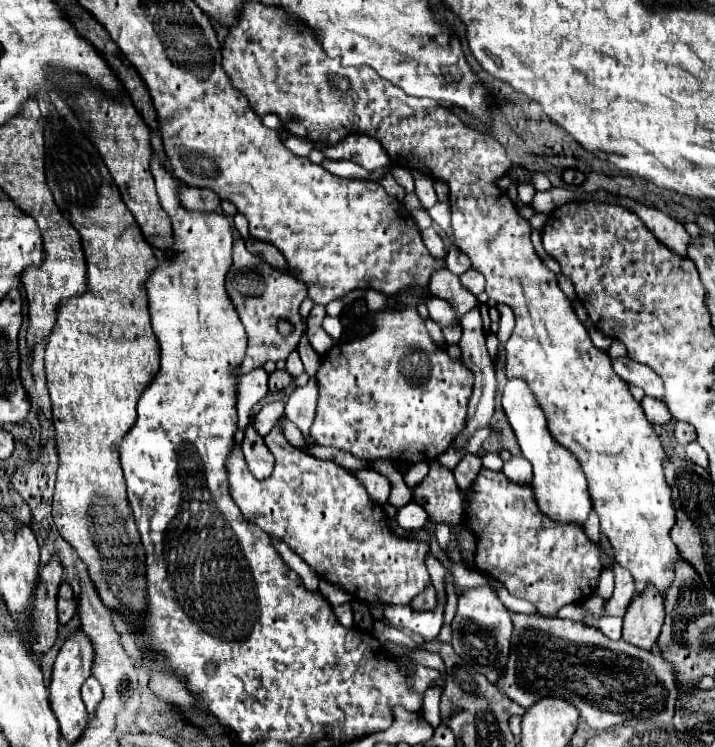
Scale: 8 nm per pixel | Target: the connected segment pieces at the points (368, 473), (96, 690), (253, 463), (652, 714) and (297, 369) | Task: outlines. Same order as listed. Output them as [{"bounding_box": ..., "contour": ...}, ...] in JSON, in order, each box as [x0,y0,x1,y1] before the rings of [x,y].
[{"bounding_box":[354,470,390,504],"contour":[[[358,470],[358,472],[354,472],[354,476],[358,476],[358,480],[362,480],[362,486],[366,488],[368,496],[376,504],[386,504],[388,494],[390,494],[388,478],[384,478],[382,474],[378,474],[374,470]]]},{"bounding_box":[82,676,102,714],"contour":[[[90,676],[90,680],[86,680],[82,684],[82,702],[84,702],[86,710],[90,714],[94,714],[96,708],[98,708],[98,704],[100,704],[100,700],[102,700],[102,688],[100,688],[98,680]]]},{"bounding_box":[242,426,274,480],"contour":[[[246,426],[246,430],[244,430],[242,450],[244,450],[244,456],[246,456],[246,462],[248,462],[250,472],[252,472],[258,480],[264,480],[264,478],[268,478],[268,476],[272,474],[274,456],[272,456],[270,450],[266,448],[262,436],[260,436],[252,426]]]},{"bounding_box":[498,614,678,730],"contour":[[[512,614],[514,632],[512,632],[512,648],[506,672],[498,680],[498,688],[510,696],[516,704],[530,708],[536,700],[546,696],[564,698],[580,710],[580,718],[594,730],[608,730],[620,726],[628,720],[644,720],[654,718],[660,722],[672,722],[674,706],[678,700],[678,686],[674,680],[674,672],[670,672],[670,664],[662,660],[662,656],[650,650],[642,650],[630,646],[628,642],[610,640],[598,628],[584,626],[574,620],[558,620],[546,616],[526,616],[526,614]]]},{"bounding_box":[285,352,304,378],"contour":[[[294,352],[294,354],[290,354],[288,359],[286,360],[285,370],[294,376],[294,378],[298,378],[302,372],[304,372],[304,365],[300,362],[300,356],[298,356],[298,352]]]}]

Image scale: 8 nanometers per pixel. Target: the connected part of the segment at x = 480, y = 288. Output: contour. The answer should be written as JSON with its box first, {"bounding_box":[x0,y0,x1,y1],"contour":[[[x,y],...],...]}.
{"bounding_box":[468,270,484,296],"contour":[[[468,270],[468,290],[476,296],[480,292],[484,292],[484,276],[476,270]]]}

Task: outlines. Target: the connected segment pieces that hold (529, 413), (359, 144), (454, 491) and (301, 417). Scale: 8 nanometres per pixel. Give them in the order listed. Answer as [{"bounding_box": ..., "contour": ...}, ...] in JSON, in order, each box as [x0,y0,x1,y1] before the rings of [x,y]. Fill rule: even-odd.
[{"bounding_box":[502,380,592,526],"contour":[[[508,380],[504,394],[502,394],[502,407],[506,412],[506,418],[514,430],[514,436],[518,440],[522,456],[532,464],[532,490],[536,496],[538,508],[544,512],[544,516],[550,516],[550,520],[560,524],[578,524],[582,526],[592,510],[590,494],[586,486],[586,478],[582,474],[582,468],[574,456],[556,444],[550,438],[550,432],[546,428],[546,418],[536,404],[534,396],[530,394],[530,388],[522,380]]]},{"bounding_box":[314,136,390,172],"contour":[[[346,136],[342,144],[334,144],[330,148],[318,144],[314,148],[318,148],[330,160],[352,160],[368,172],[390,166],[390,158],[386,152],[382,152],[382,144],[378,144],[378,140],[370,140],[370,136]]]},{"bounding_box":[412,462,464,526],"contour":[[[440,462],[430,464],[430,474],[412,488],[412,502],[420,504],[434,524],[456,526],[464,516],[464,494],[452,472]]]},{"bounding_box":[284,378,318,448],"contour":[[[310,378],[306,386],[294,390],[294,394],[290,396],[290,400],[286,404],[286,412],[284,412],[286,418],[290,418],[300,428],[306,448],[316,446],[314,440],[310,440],[310,434],[308,434],[312,420],[314,420],[316,400],[318,400],[318,384],[316,384],[314,378]]]}]

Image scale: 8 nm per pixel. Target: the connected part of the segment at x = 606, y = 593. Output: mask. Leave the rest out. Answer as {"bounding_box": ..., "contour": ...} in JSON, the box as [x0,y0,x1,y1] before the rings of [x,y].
{"bounding_box":[596,570,614,600],"contour":[[[606,570],[606,572],[600,574],[598,586],[596,586],[596,594],[602,596],[604,600],[610,600],[612,598],[612,590],[614,590],[614,574],[612,574],[612,570]]]}

